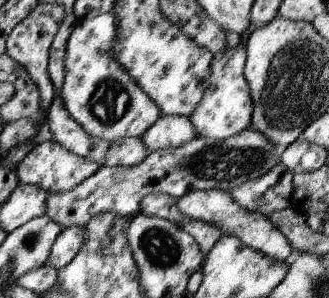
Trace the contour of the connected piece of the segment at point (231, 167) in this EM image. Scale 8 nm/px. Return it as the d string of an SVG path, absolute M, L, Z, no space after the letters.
M247 128L224 140L197 135L189 144L183 144L180 148L150 152L139 165L105 165L69 191L48 192L43 216L51 218L63 228L83 228L95 216L107 212L115 212L133 219L139 213L144 197L149 194L169 194L180 198L189 192L202 189L229 191L272 172L282 159L277 153L277 146L259 130Z

